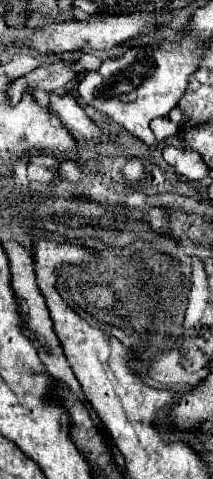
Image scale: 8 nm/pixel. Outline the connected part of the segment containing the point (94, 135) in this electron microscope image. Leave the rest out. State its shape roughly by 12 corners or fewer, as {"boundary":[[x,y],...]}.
{"boundary":[[51,95],[51,107],[73,135],[99,141],[73,97]]}

